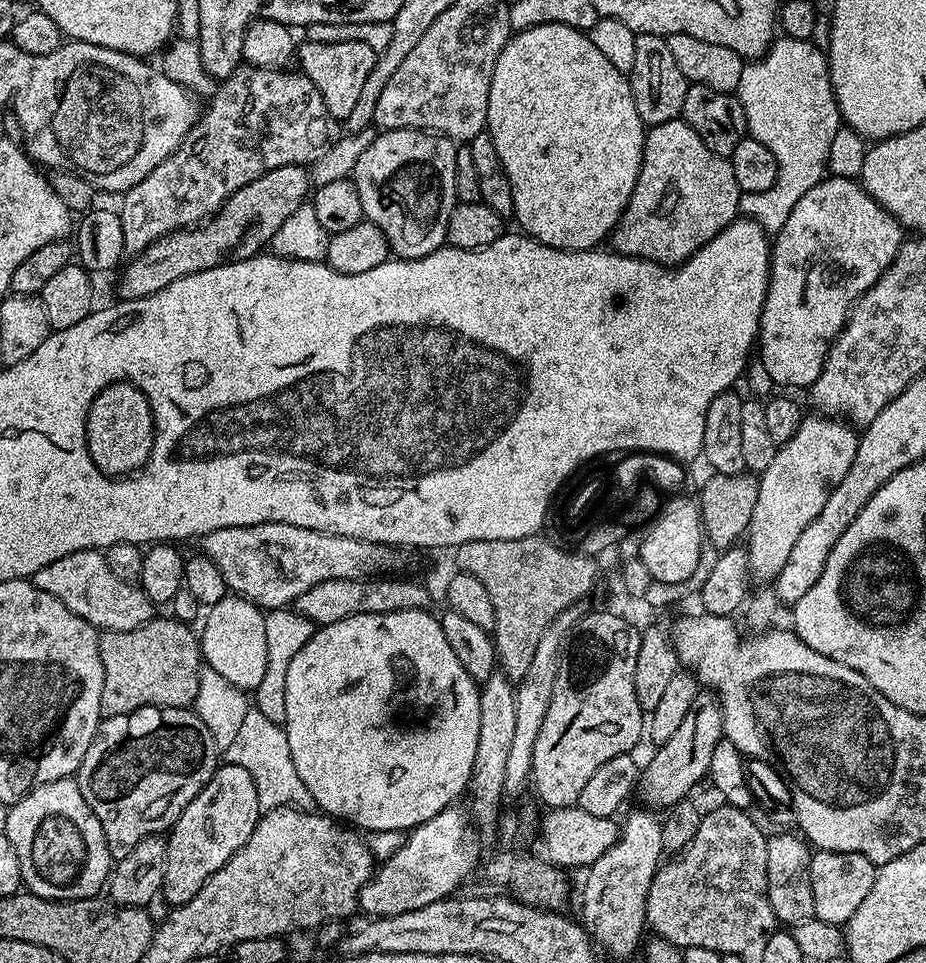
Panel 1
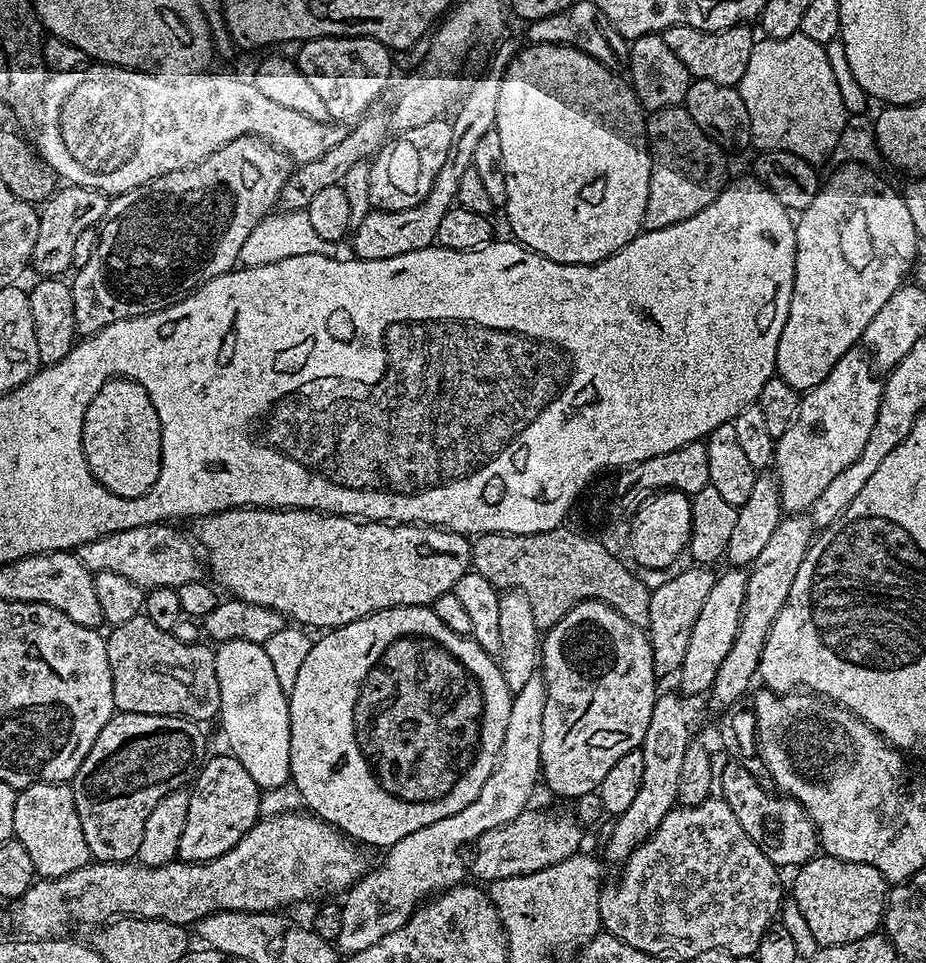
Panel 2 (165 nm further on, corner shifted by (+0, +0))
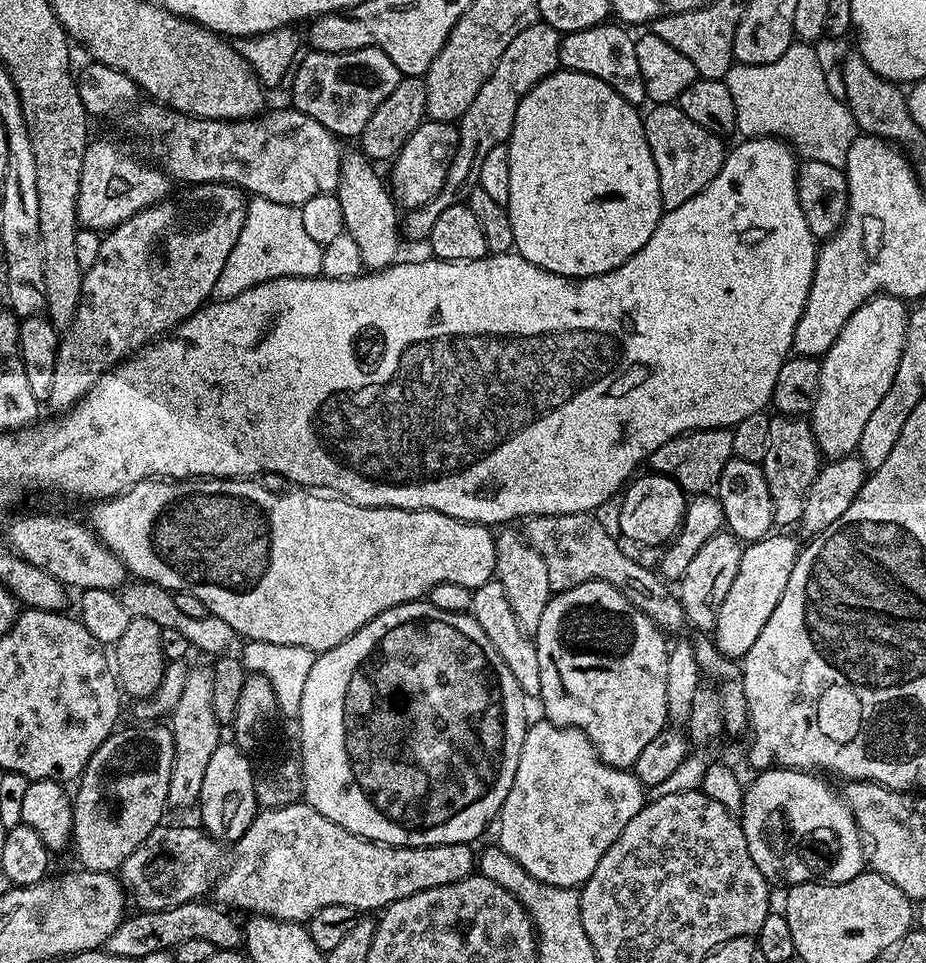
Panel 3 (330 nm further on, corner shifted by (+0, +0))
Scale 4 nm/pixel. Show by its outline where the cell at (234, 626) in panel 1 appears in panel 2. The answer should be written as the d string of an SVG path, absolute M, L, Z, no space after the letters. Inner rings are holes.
M226 640L215 649L218 690L220 691L220 714L218 725L224 731L224 740L228 743L227 751L250 773L250 778L260 789L280 787L289 783L290 770L290 710L289 693L282 690L281 684L266 654L264 645L245 640Z

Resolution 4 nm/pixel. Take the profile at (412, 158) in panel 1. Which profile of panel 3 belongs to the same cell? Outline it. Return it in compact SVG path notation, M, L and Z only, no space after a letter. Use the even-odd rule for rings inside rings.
M428 118L418 126L418 130L414 130L414 134L410 134L406 146L402 146L402 150L390 164L390 191L401 209L420 208L442 190L448 177L450 162L454 158L454 150L458 146L459 133L460 129L455 123Z

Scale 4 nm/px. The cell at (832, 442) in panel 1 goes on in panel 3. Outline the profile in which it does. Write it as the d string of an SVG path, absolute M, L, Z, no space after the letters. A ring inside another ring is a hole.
M872 296L842 326L842 334L830 346L830 350L820 360L820 389L818 402L814 402L810 413L812 433L821 453L828 458L851 456L859 449L862 429L874 414L878 402L886 398L886 390L890 390L890 382L894 382L894 374L898 370L898 362L902 358L902 350L906 346L906 330L908 329L908 314L910 308L905 301L897 296Z

